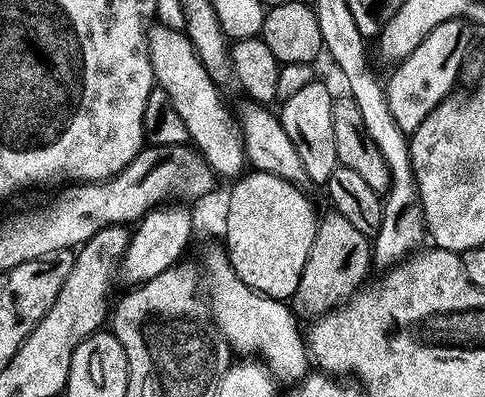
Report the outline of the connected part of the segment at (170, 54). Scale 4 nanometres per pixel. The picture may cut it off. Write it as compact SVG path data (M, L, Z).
M155 24L146 31L149 48L149 61L152 64L154 83L161 88L168 97L171 98L172 106L179 113L179 118L183 119L183 124L187 128L189 140L195 145L201 156L211 166L214 175L233 180L240 177L247 166L245 158L245 146L241 141L240 127L231 118L224 100L221 98L220 87L214 82L206 68L199 62L198 54L194 50L193 43L184 31L176 28L169 28L162 24Z

